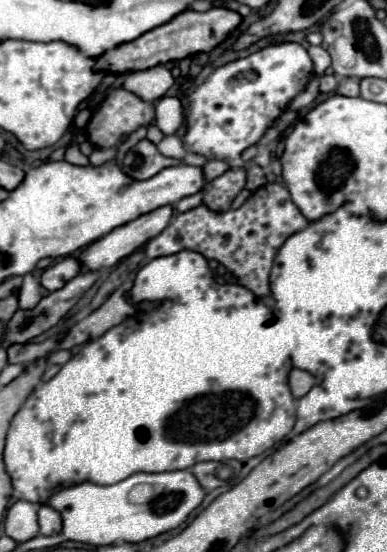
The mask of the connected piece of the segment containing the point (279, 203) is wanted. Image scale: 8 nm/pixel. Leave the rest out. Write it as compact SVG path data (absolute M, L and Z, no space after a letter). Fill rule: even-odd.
M263 186L263 192L253 192L249 196L247 208L217 214L205 206L199 206L185 214L177 214L157 238L145 244L143 252L149 260L155 256L171 256L183 248L199 252L207 260L217 260L223 264L239 280L239 284L255 292L255 296L265 298L271 294L269 272L277 250L289 236L301 232L307 224L307 218L291 202L291 196L283 186Z

